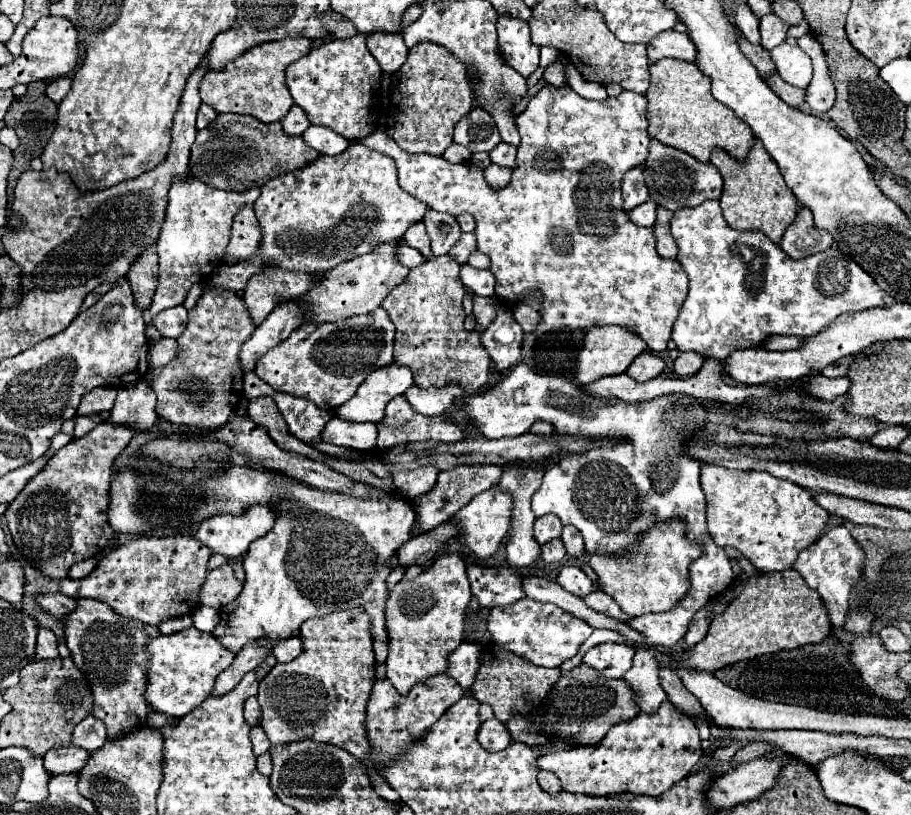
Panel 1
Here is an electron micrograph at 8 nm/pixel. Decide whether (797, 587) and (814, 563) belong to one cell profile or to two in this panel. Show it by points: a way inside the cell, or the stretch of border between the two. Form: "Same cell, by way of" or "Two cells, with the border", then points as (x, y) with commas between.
Two cells, with the border (793, 568), (805, 579), (807, 586), (816, 590), (823, 599), (832, 627)

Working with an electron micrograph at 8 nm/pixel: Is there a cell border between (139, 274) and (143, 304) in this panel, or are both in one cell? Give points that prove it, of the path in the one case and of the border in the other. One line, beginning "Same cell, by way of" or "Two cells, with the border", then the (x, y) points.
Same cell, by way of (142, 289)

